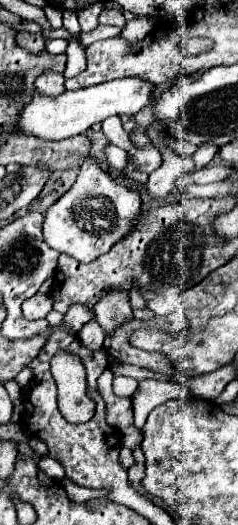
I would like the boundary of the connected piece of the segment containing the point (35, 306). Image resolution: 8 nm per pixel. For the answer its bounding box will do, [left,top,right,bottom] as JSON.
[22,294,52,320]

